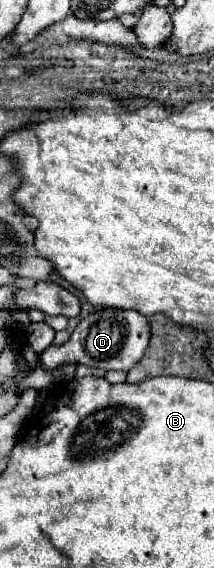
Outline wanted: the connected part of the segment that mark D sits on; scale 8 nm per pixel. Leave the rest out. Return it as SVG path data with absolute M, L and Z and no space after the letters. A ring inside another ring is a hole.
M100 309L88 317L84 317L74 329L72 337L64 345L50 345L44 353L40 353L40 365L46 371L54 371L64 365L90 365L104 371L124 371L128 373L144 355L150 341L150 323L138 311L124 309Z

